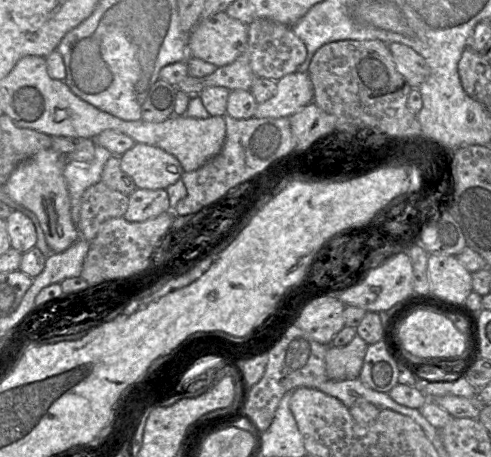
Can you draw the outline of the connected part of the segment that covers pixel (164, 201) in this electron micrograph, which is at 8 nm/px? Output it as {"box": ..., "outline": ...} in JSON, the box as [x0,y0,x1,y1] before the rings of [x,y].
{"box":[123,188,172,222],"outline":[[[137,188],[132,194],[129,195],[128,209],[123,217],[129,222],[143,222],[164,212],[172,212],[166,189]]]}

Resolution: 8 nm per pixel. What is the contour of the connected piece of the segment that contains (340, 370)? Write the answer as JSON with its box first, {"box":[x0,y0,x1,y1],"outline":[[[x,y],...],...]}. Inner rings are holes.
{"box":[325,335,368,380],"outline":[[[358,335],[342,347],[329,346],[325,355],[329,380],[349,380],[359,377],[368,344]]]}

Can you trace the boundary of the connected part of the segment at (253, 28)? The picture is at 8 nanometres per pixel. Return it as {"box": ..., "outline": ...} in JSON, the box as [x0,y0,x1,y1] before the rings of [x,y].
{"box":[246,18,307,82],"outline":[[[255,18],[247,27],[246,52],[256,77],[277,82],[282,77],[297,72],[306,59],[307,50],[305,44],[293,33],[291,26],[267,18]]]}

